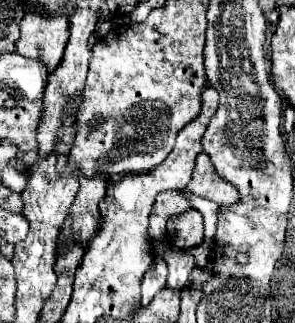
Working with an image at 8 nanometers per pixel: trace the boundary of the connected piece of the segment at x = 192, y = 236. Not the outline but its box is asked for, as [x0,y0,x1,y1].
[166,208,202,248]

